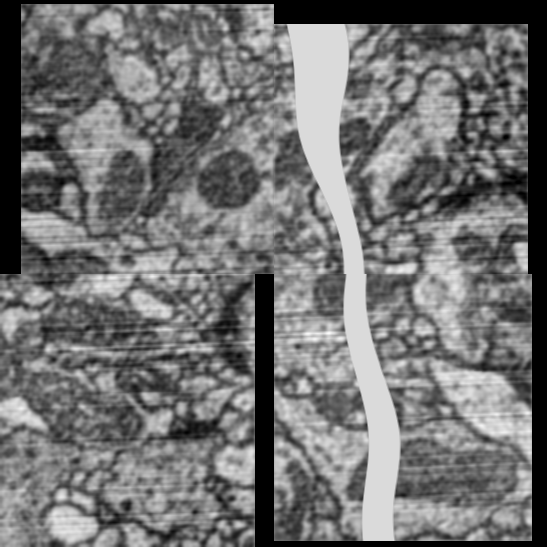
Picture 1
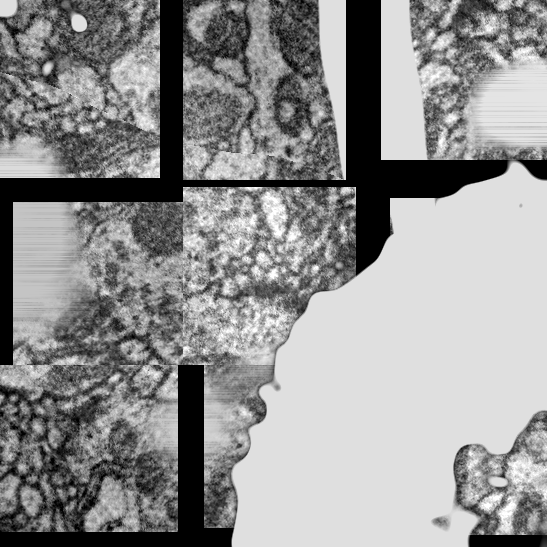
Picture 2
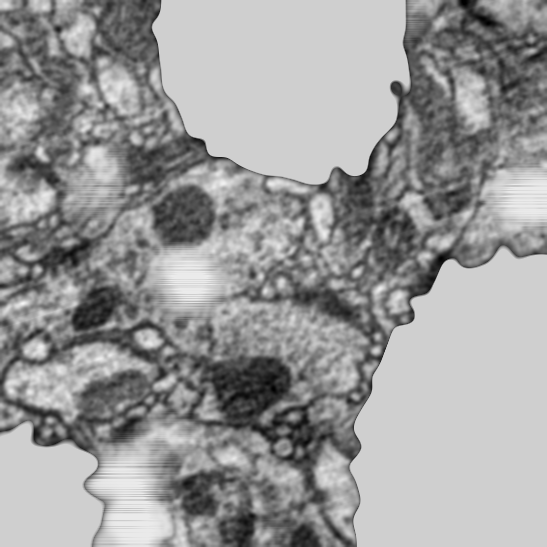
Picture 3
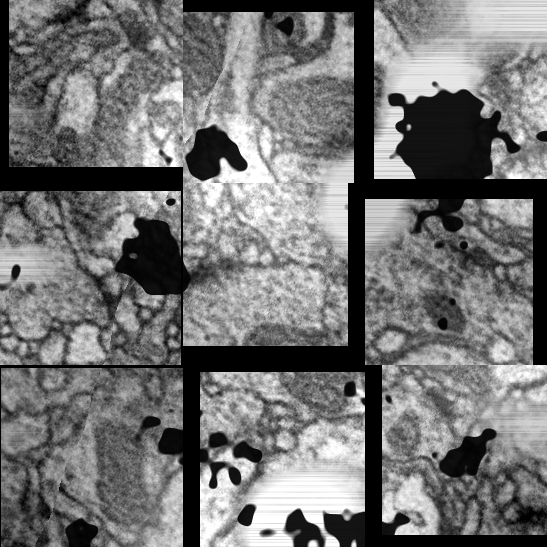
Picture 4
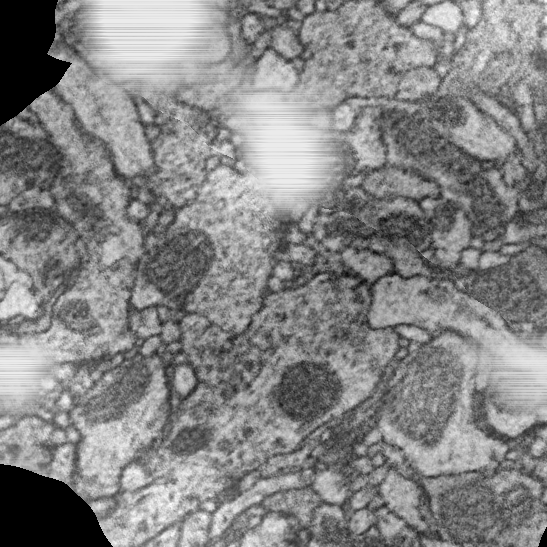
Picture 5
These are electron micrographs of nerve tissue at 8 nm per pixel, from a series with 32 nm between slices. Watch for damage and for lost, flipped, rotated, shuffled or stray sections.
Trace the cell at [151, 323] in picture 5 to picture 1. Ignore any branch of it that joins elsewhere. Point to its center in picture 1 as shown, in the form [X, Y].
[402, 245]

